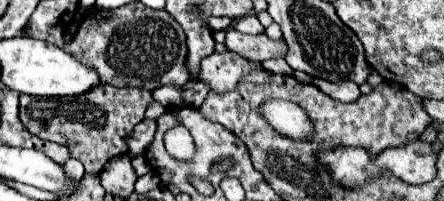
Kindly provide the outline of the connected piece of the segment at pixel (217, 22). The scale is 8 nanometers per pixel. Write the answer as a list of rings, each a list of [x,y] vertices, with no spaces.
[[[209,16],[207,18],[207,28],[209,28],[211,31],[222,31],[222,30],[227,30],[229,26],[231,26],[231,22],[233,20],[229,20],[229,17],[223,16],[223,17],[215,17],[215,16]]]

